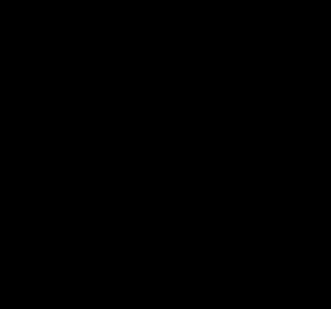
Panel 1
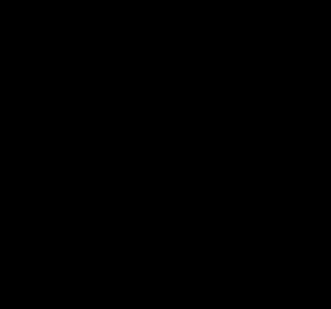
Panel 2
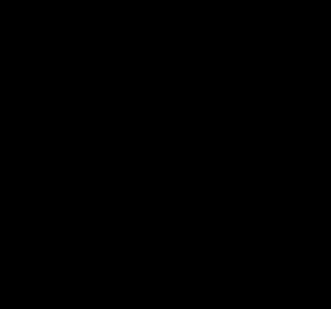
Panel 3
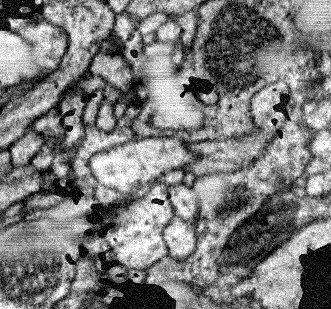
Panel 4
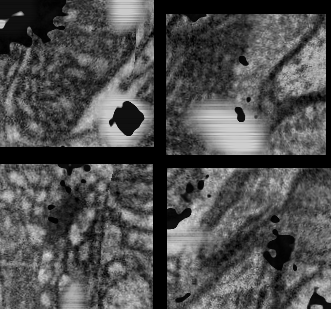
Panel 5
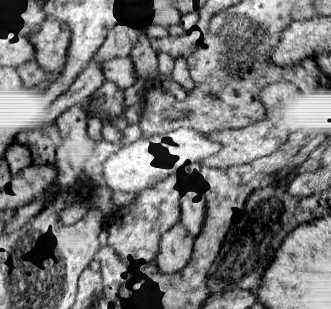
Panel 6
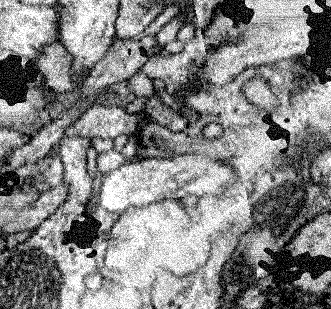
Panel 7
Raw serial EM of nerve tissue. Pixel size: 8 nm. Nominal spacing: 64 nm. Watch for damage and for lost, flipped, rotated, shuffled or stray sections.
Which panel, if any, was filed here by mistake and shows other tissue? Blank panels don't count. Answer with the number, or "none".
5

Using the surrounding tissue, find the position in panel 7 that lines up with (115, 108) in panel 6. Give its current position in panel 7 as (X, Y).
(109, 128)

